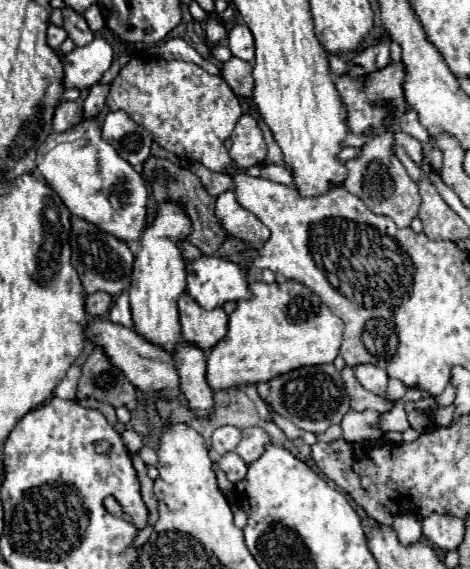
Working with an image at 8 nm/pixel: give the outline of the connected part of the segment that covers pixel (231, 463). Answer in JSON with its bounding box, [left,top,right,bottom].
[218,452,248,484]

